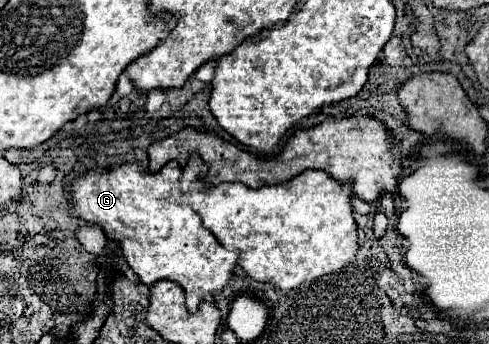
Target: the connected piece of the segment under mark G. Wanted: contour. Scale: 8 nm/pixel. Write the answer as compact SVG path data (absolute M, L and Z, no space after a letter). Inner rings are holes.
M170 160L156 174L144 172L138 164L124 164L112 172L94 170L74 180L70 208L78 218L100 224L104 234L120 244L128 266L138 274L142 284L152 286L158 280L172 280L180 284L186 292L186 306L190 312L194 312L206 300L208 294L220 292L228 284L228 280L234 276L240 250L226 250L222 244L216 242L210 230L202 226L200 216L192 210L186 194L180 190L180 182L178 182L180 176L182 176L182 168L176 160Z

